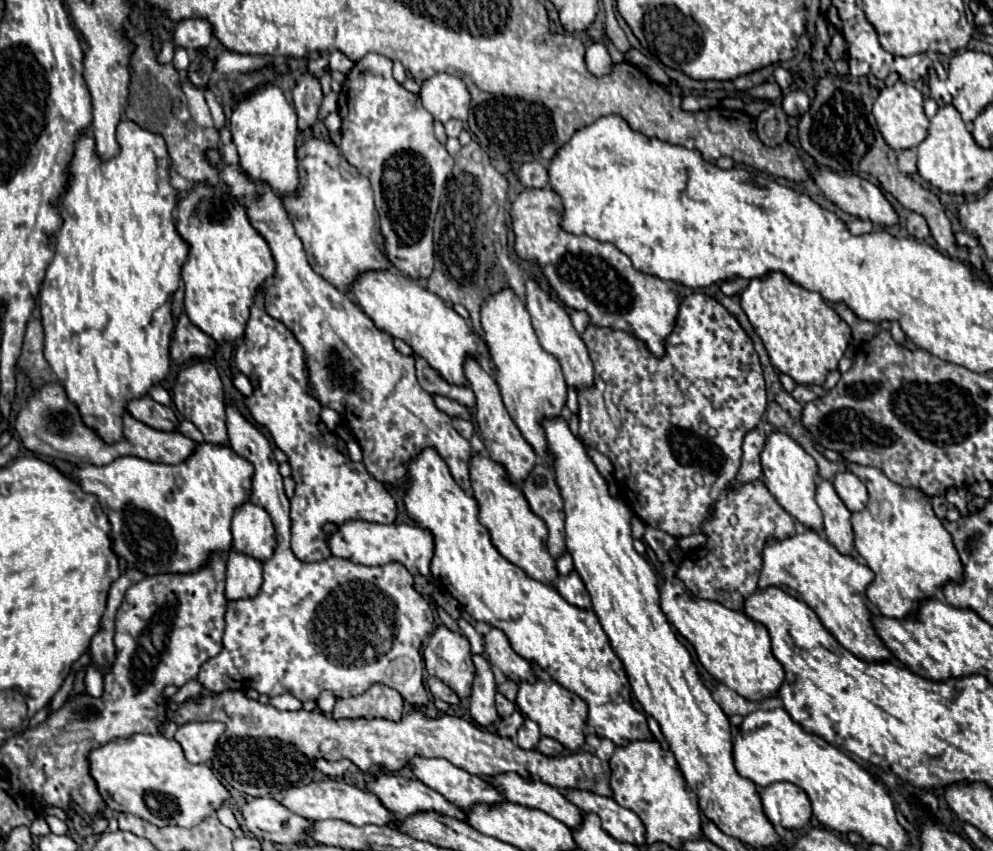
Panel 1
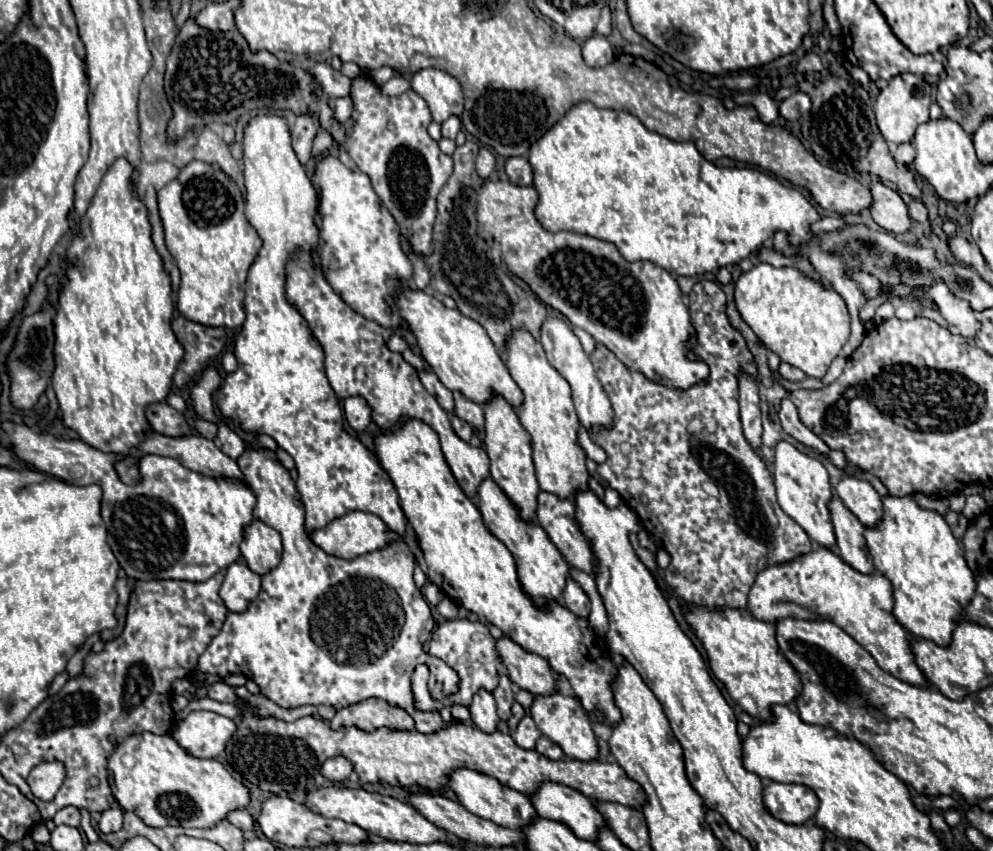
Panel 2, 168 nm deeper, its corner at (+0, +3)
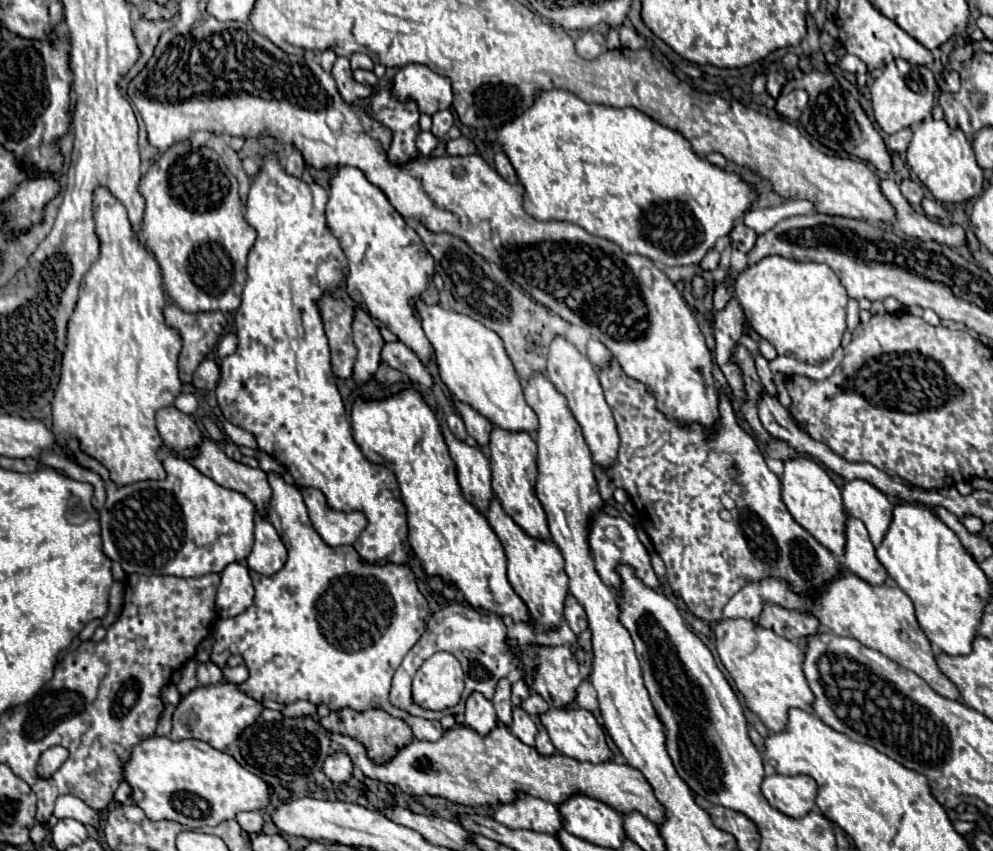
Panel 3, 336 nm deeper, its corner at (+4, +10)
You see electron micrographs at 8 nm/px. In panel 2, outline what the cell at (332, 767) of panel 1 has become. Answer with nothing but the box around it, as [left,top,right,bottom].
[322,756,352,782]

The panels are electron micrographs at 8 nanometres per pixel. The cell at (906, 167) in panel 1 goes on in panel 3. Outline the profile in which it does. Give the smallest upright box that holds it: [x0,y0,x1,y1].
[886,129,912,153]

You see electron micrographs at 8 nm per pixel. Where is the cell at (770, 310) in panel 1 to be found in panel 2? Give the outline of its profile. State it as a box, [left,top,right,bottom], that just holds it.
[734,264,850,378]

